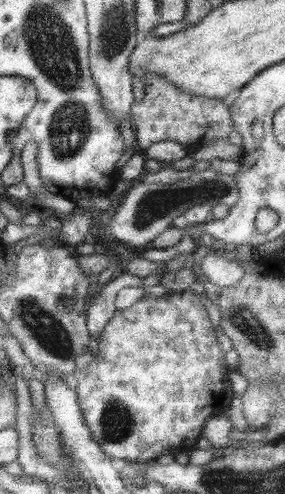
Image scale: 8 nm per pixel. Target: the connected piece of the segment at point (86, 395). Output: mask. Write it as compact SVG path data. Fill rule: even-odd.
M192 291L168 293L160 298L145 295L141 300L133 303L131 307L116 310L111 317L111 322L107 324L107 328L103 331L99 339L99 350L97 357L85 368L74 373L72 383L78 395L79 405L83 409L83 416L87 420L87 425L93 432L93 437L97 439L99 445L105 450L105 453L112 460L120 460L125 462L149 462L155 461L159 455L172 455L189 453L193 450L194 442L198 440L202 433L202 427L210 417L222 415L227 410L233 394L230 392L227 377L228 370L225 366L224 353L219 348L215 332L208 320L205 307L200 297Z

